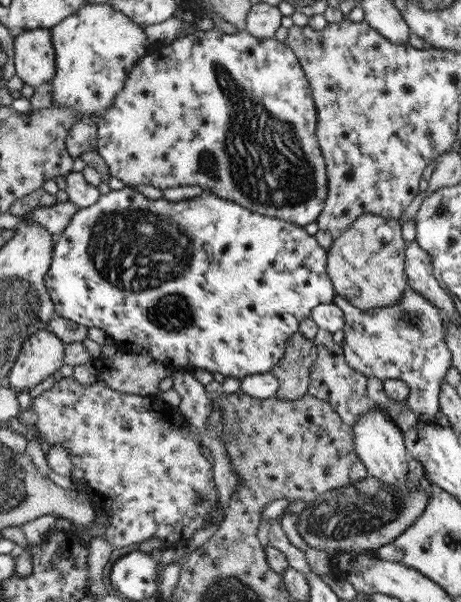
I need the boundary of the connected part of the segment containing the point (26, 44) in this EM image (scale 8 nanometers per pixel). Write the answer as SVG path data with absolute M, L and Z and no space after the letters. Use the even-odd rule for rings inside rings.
M36 28L23 30L17 37L17 75L25 84L42 86L57 73L57 55L52 32Z

